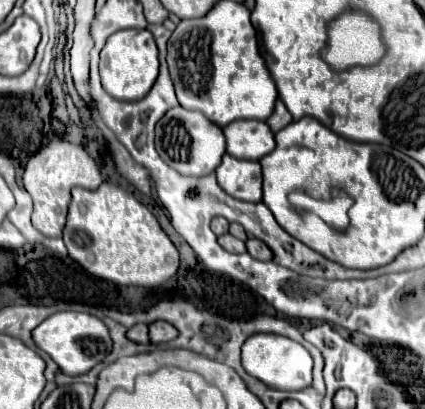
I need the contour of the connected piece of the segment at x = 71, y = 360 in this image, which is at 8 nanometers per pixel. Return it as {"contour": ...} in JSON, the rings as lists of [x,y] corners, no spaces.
{"contour":[[[59,311],[51,317],[47,317],[39,327],[33,329],[33,341],[35,345],[45,351],[65,375],[83,375],[97,363],[105,359],[105,355],[111,351],[111,337],[109,329],[101,319],[89,313],[77,313],[77,311]]]}

